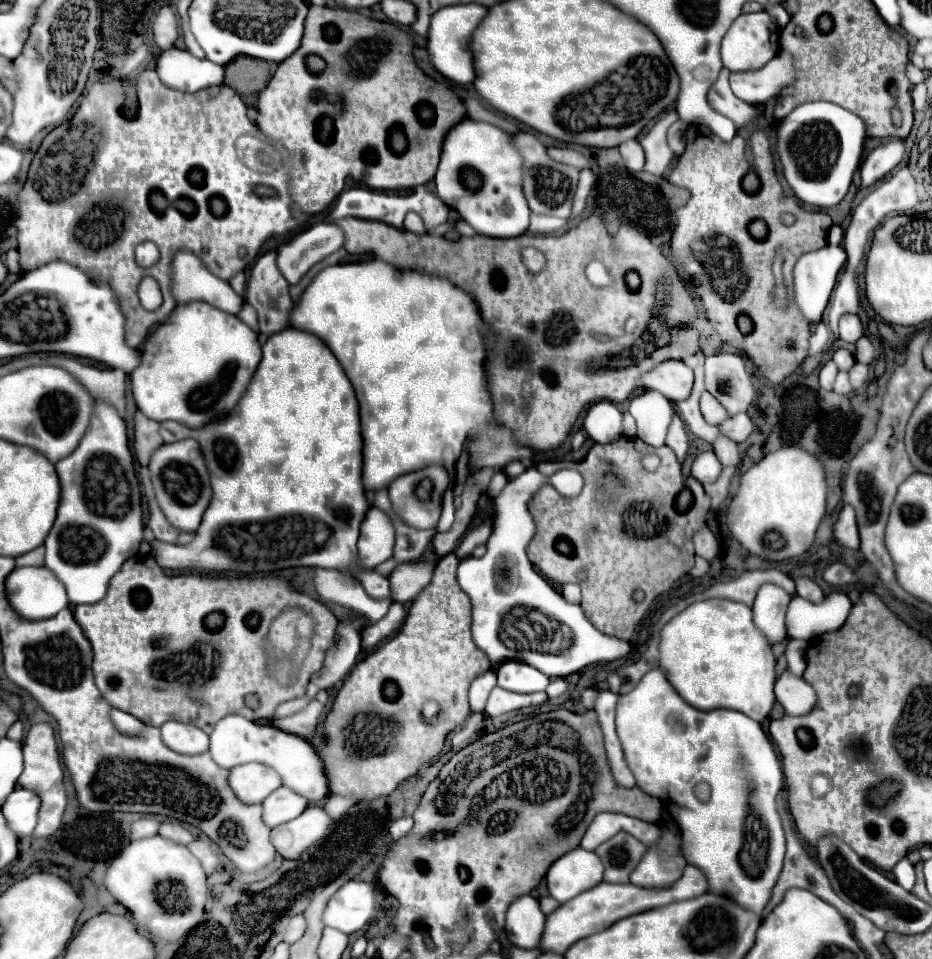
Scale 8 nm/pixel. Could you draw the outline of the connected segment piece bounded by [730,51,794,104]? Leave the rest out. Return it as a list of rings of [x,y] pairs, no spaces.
[[[781,51],[764,68],[730,74],[730,86],[736,98],[748,104],[764,104],[770,98],[776,98],[784,86],[794,82],[794,66],[790,54]]]

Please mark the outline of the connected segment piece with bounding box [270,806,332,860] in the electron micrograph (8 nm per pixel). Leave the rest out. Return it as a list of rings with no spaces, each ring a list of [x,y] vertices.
[[[310,806],[298,818],[276,826],[270,838],[272,838],[276,852],[282,858],[296,860],[306,848],[326,838],[330,824],[332,824],[332,818],[322,808]]]

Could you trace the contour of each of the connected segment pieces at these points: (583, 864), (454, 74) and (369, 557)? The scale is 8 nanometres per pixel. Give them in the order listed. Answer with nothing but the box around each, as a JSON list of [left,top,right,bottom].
[[546,848,602,904],[428,4,486,84],[358,506,394,570]]

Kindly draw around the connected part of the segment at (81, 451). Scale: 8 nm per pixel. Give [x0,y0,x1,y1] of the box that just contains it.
[44,400,142,604]

